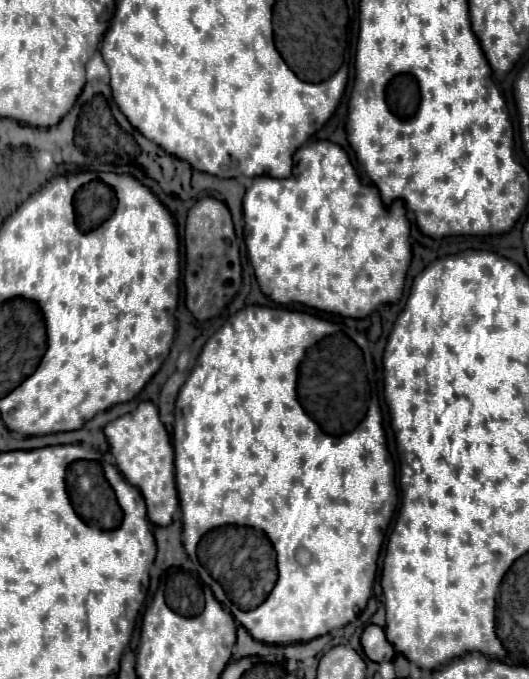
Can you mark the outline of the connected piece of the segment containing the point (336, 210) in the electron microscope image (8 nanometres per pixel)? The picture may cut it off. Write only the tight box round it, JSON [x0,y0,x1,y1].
[243,142,411,318]

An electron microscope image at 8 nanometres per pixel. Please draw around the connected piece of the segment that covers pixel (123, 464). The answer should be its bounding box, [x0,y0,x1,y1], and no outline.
[105,402,179,526]

